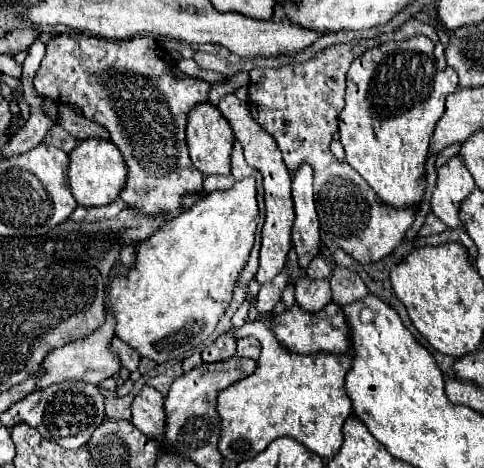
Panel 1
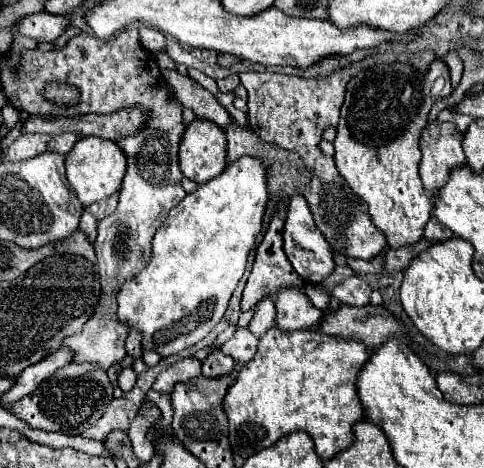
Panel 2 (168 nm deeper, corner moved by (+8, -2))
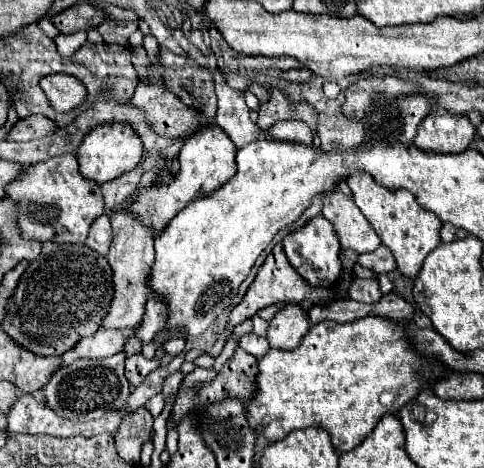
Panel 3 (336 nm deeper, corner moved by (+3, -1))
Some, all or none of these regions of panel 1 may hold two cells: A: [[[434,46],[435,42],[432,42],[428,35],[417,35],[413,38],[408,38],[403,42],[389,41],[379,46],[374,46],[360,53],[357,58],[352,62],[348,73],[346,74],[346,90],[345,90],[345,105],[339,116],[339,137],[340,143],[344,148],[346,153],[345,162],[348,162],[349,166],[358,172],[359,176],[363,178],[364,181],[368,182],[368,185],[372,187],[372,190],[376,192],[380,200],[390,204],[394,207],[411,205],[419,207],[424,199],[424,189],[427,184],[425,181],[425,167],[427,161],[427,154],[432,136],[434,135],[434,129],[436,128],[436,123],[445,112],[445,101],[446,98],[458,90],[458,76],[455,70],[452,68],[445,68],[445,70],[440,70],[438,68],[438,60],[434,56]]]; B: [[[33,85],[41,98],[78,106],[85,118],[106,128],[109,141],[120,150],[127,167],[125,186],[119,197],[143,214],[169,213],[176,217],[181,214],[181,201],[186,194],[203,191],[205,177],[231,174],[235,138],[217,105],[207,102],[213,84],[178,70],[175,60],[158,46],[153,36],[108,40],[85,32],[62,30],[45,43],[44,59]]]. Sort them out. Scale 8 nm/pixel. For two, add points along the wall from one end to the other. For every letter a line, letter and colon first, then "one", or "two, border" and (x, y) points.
A: one
B: two, border (206, 102), (203, 101), (194, 105), (187, 112), (184, 128), (189, 157), (205, 176)

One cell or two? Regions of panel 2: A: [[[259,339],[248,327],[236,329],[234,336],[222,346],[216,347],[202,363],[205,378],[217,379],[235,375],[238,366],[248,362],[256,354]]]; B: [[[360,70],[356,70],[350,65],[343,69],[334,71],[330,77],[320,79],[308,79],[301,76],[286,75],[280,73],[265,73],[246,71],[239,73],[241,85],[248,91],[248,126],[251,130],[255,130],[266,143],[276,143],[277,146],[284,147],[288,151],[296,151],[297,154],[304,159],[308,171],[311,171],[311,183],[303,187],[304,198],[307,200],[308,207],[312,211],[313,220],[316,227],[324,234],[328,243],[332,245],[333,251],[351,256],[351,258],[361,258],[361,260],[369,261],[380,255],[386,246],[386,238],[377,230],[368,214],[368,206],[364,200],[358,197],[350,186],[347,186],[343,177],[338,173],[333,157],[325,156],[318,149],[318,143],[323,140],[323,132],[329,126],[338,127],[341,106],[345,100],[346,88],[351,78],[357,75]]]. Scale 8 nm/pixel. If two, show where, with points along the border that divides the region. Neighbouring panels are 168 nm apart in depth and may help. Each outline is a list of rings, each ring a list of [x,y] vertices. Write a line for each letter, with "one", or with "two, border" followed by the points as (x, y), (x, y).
A: two, border (219, 348), (221, 352), (230, 355), (238, 365)
B: one

